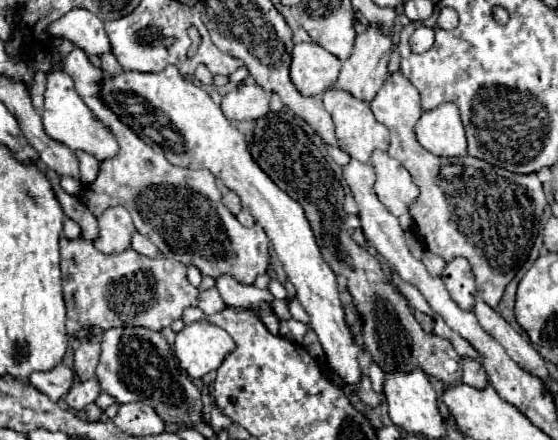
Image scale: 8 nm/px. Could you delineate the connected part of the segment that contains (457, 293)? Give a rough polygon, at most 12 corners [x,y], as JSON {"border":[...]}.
{"border":[[450,261],[442,281],[450,297],[466,311],[476,303],[470,263]]}

